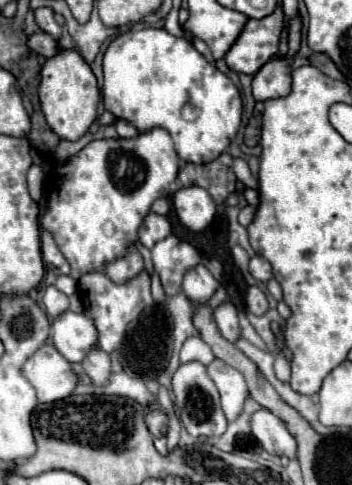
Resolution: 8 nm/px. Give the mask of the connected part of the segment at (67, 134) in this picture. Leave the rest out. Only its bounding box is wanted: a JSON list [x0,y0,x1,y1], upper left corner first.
[39,48,101,140]

